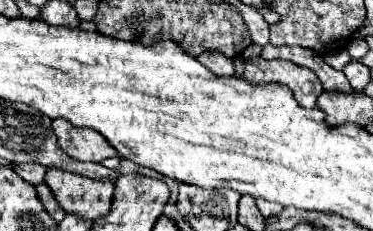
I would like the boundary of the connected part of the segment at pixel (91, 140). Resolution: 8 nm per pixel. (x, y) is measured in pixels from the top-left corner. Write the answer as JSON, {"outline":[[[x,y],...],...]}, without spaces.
{"outline":[[[54,119],[52,127],[58,137],[60,149],[76,161],[100,163],[116,155],[116,151],[108,145],[108,141],[94,129],[80,129],[70,125],[70,121],[62,119]]]}

